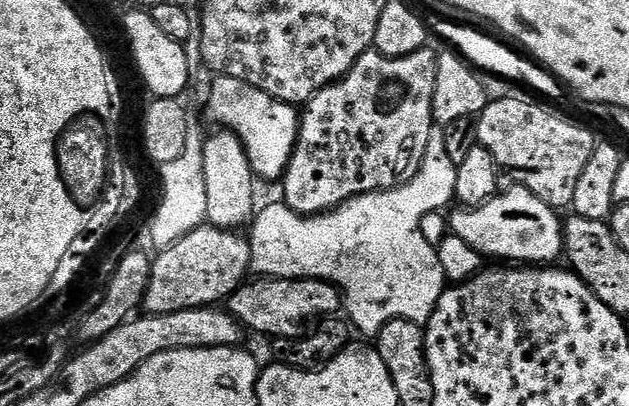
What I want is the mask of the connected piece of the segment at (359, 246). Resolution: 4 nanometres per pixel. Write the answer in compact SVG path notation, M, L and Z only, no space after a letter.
M434 124L419 173L399 187L351 197L343 205L321 215L297 215L281 201L267 204L262 211L260 208L251 220L253 232L247 235L251 249L249 270L257 277L326 279L329 283L336 283L341 289L343 311L348 322L369 337L377 336L387 321L396 319L424 325L429 322L439 297L445 292L447 280L437 248L429 244L427 237L423 237L421 226L427 213L444 212L445 206L454 202L456 172L455 161L451 161L447 153L445 130Z

